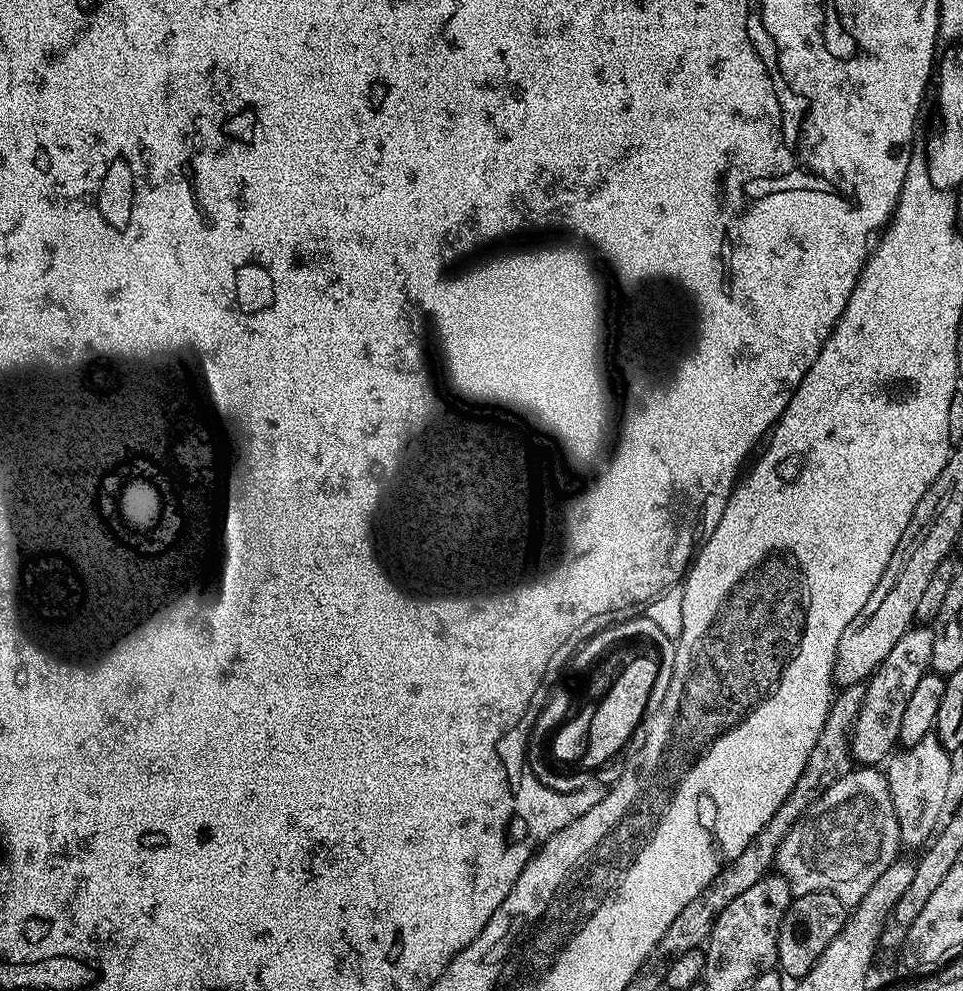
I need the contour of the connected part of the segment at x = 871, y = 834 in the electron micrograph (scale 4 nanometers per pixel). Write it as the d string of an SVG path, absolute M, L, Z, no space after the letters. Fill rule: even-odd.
M856 766L853 767L851 772L847 772L842 778L838 778L838 782L834 782L834 786L827 788L808 807L806 814L802 814L802 818L798 818L794 822L794 826L790 826L790 834L786 834L786 838L782 838L782 846L776 852L774 868L779 875L786 878L786 882L792 888L793 897L810 894L811 892L829 892L834 894L834 898L841 900L844 905L855 906L858 902L862 902L862 898L866 898L866 894L870 891L870 886L874 886L874 882L878 882L878 878L882 878L882 870L890 867L901 855L901 852L900 827L898 826L897 815L894 814L894 798L890 798L890 786L888 785L887 775L876 766Z

